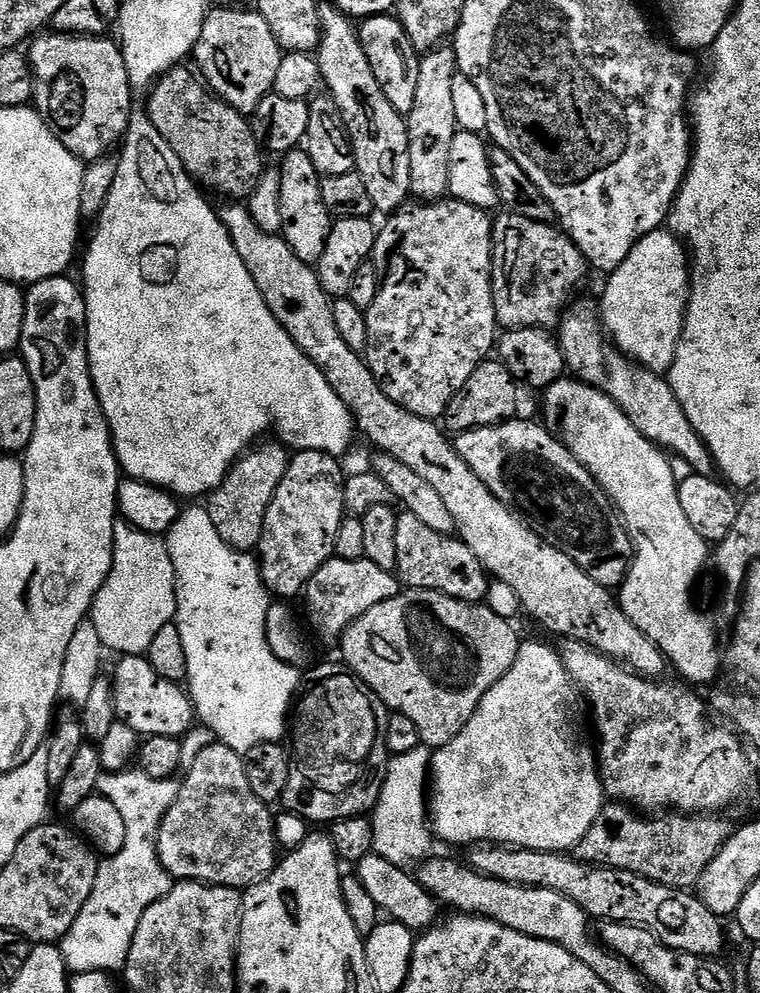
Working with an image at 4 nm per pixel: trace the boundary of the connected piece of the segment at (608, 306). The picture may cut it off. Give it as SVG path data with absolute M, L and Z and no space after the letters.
M668 230L646 234L626 254L626 262L607 273L598 315L613 343L629 359L650 372L668 374L684 332L690 287L690 253L683 240Z

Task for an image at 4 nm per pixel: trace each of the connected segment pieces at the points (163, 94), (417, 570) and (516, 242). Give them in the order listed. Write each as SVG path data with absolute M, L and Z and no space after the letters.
M188 66L171 68L152 85L146 96L146 115L201 189L217 192L228 202L247 201L266 170L265 153L256 140L249 117L209 91L191 67L184 67Z
M401 511L398 515L398 538L396 539L395 575L401 585L409 589L421 588L431 592L441 592L455 600L467 604L483 604L488 598L490 577L488 572L474 558L474 550L452 534L430 530L414 514Z
M507 210L501 213L492 226L492 297L496 323L504 330L555 329L569 307L568 299L590 272L590 265L559 227L534 222Z

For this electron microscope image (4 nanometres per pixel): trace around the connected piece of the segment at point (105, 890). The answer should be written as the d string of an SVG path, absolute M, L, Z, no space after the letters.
M139 770L104 772L101 775L99 795L109 799L122 816L122 820L126 824L126 842L122 850L107 857L101 863L98 878L94 882L94 890L90 894L90 898L86 898L86 906L82 906L74 926L64 935L63 940L59 941L58 947L62 958L68 963L69 969L73 973L106 972L116 974L124 969L130 954L130 946L134 942L134 930L138 930L138 922L142 922L142 914L146 914L146 910L151 904L161 900L172 889L174 881L160 861L160 855L156 849L156 835L160 829L162 818L170 810L170 806L174 806L177 787L175 779L152 780L150 774Z

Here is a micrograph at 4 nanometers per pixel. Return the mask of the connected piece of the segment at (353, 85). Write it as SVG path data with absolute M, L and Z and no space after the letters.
M321 3L318 11L320 47L314 55L323 87L328 87L327 95L344 119L344 129L352 141L352 156L356 160L354 170L362 182L366 182L370 202L377 213L399 212L412 196L407 119L394 110L386 94L382 94L382 86L378 86L378 78L374 78L374 70L370 70L370 62L366 62L366 53L362 51L357 25L348 15L337 10L335 3Z

